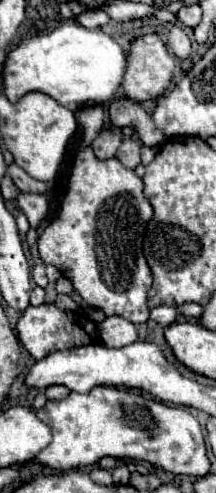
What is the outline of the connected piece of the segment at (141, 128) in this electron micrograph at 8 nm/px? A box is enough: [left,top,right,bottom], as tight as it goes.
[109,98,167,146]

